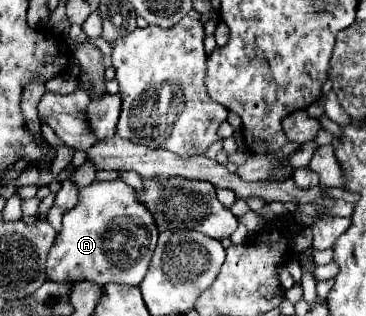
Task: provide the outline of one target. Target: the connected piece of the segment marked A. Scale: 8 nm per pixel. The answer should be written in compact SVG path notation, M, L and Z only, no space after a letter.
M95 181L83 187L77 207L63 215L63 227L47 257L47 279L55 283L91 281L99 287L107 283L139 285L147 273L157 245L157 225L125 181Z

